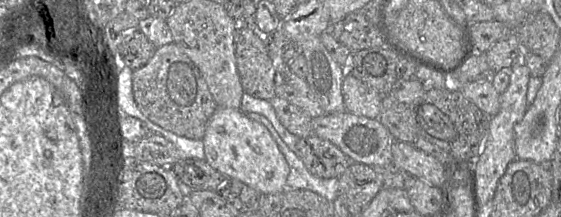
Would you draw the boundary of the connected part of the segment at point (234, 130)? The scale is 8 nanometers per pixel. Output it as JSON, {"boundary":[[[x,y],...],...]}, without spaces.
{"boundary":[[[217,107],[202,141],[206,162],[226,178],[238,180],[261,194],[286,191],[290,172],[286,158],[269,130],[241,109]]]}

